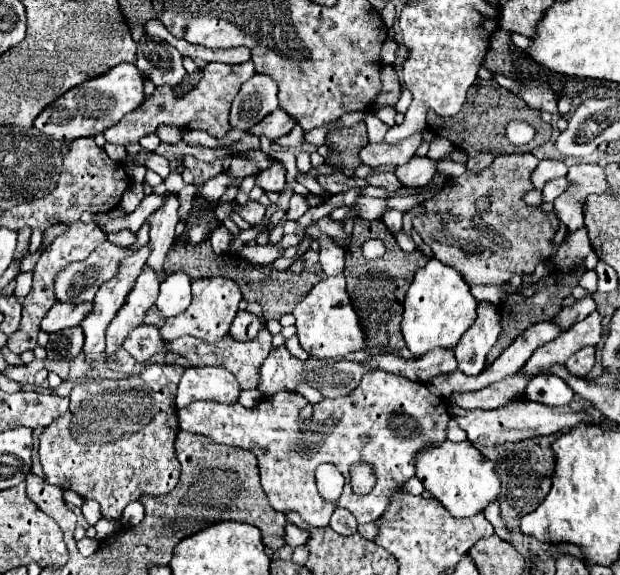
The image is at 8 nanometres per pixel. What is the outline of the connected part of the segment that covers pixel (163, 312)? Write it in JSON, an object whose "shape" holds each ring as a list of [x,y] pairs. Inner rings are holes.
{"shape":[[[172,273],[166,277],[166,281],[160,283],[160,295],[156,299],[160,317],[168,319],[186,311],[190,301],[192,301],[190,279],[184,273]]]}

